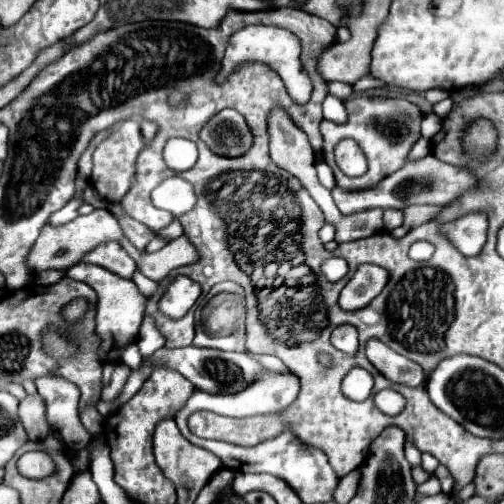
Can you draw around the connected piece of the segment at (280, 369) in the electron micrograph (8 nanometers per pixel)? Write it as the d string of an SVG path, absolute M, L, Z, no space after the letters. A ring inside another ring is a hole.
M259 355L259 361L263 361L263 367L269 369L269 371L275 371L275 373L291 373L285 363L273 355Z

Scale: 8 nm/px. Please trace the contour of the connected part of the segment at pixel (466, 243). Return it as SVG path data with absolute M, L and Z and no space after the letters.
M483 211L465 213L439 227L439 233L451 241L463 255L471 257L479 253L487 239L487 215Z

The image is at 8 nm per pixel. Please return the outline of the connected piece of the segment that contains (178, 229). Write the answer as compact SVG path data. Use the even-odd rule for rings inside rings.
M176 218L169 226L155 233L156 236L159 236L160 238L165 238L169 241L181 236L182 234L183 228Z

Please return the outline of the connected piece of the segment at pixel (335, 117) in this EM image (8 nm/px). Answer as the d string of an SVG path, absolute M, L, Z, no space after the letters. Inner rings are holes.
M329 95L323 103L323 117L331 119L335 123L345 123L347 121L347 109L345 109L345 101Z

